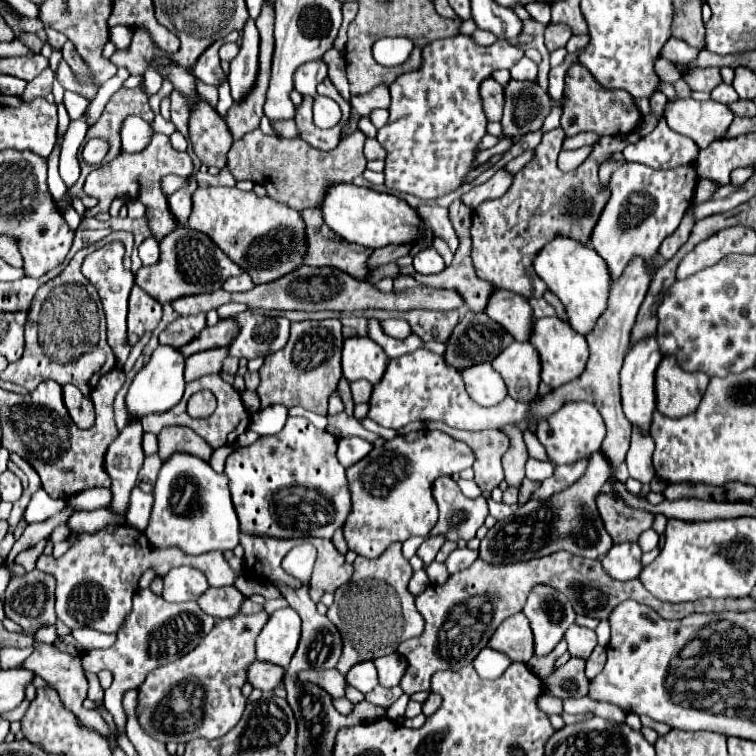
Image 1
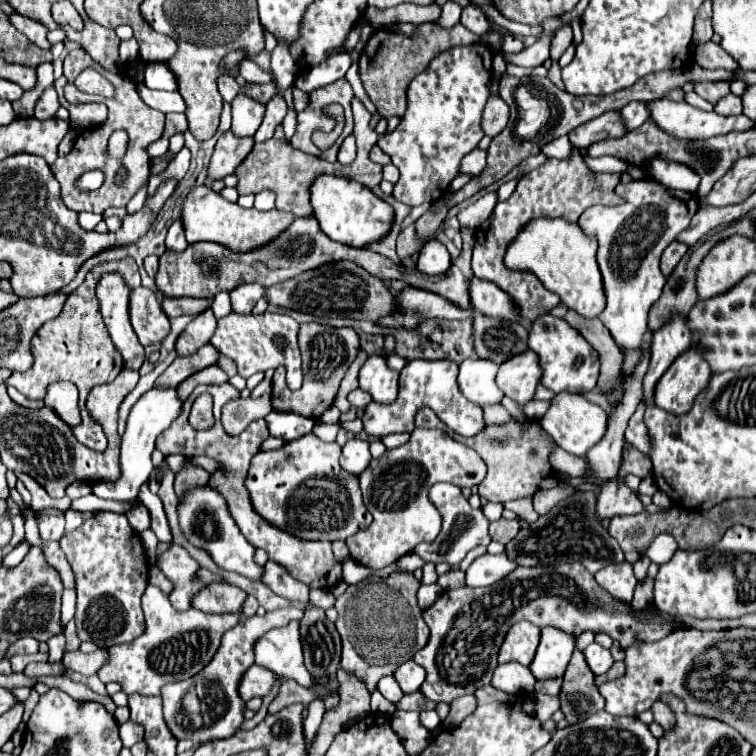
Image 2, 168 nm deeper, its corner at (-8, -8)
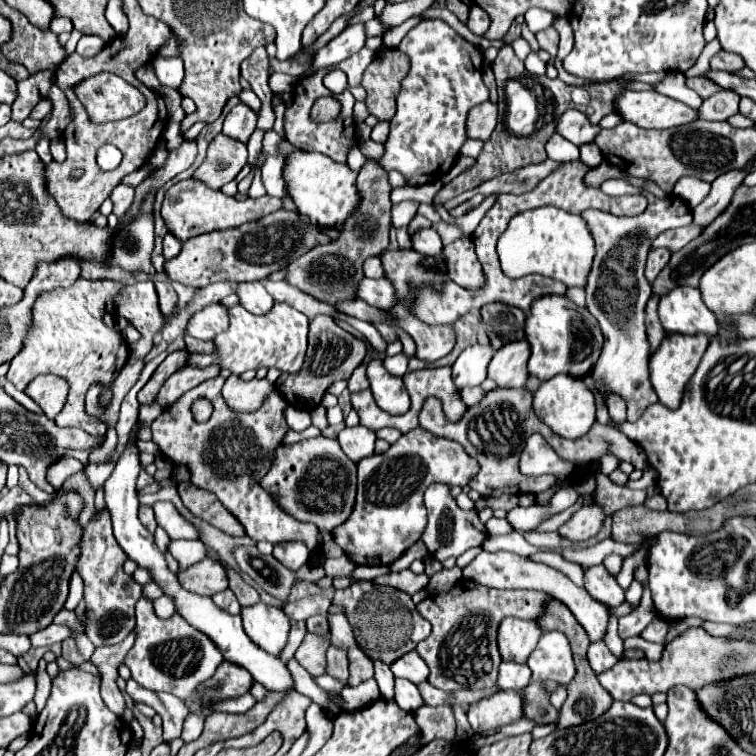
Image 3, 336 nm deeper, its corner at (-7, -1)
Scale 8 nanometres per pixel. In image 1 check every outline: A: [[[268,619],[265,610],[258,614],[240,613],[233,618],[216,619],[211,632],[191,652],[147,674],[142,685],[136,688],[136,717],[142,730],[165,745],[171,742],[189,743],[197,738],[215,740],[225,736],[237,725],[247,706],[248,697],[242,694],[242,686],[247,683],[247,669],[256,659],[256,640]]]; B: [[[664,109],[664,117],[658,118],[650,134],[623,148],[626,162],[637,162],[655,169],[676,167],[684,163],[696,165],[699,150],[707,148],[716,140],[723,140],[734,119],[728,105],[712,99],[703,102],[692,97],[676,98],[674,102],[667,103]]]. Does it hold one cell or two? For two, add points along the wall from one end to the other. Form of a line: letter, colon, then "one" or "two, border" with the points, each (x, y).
A: one
B: two, border (664, 116), (664, 120), (672, 129), (690, 137), (700, 148)

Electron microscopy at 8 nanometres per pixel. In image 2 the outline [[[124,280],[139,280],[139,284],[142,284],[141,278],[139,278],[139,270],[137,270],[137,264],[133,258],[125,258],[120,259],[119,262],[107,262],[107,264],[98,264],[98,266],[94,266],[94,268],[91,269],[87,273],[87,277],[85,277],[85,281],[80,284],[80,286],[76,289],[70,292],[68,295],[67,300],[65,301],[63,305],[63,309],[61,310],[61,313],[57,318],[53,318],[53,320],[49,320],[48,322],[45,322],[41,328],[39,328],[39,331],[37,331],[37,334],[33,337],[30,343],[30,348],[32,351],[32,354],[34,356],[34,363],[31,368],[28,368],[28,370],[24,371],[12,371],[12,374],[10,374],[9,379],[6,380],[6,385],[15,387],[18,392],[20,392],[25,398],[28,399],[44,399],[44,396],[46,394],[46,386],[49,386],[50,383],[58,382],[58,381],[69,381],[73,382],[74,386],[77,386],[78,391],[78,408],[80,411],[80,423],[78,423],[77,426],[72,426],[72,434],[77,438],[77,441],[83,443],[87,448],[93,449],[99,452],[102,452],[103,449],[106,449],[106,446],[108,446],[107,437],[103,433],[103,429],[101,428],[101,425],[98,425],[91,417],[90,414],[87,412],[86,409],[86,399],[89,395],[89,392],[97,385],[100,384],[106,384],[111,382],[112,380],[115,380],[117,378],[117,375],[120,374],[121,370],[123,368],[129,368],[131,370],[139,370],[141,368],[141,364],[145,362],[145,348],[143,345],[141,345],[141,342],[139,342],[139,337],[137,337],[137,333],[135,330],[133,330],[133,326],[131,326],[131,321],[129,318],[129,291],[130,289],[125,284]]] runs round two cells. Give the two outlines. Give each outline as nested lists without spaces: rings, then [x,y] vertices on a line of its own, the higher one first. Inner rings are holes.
[[[133,258],[120,259],[119,262],[107,262],[107,264],[98,264],[94,266],[87,273],[85,281],[80,286],[70,292],[67,300],[63,305],[63,309],[57,318],[45,322],[37,334],[33,337],[30,343],[30,348],[34,356],[34,363],[31,368],[24,371],[12,371],[9,379],[6,380],[6,385],[15,387],[25,398],[28,399],[44,399],[46,394],[46,386],[50,383],[58,381],[73,382],[74,386],[77,386],[78,391],[78,408],[80,411],[80,423],[77,426],[72,426],[72,434],[77,438],[77,441],[83,443],[87,448],[102,452],[108,446],[107,437],[103,433],[101,425],[98,425],[87,412],[86,399],[89,392],[97,385],[106,384],[115,380],[117,375],[120,374],[124,368],[124,360],[121,353],[117,351],[113,344],[113,340],[109,335],[109,329],[105,324],[104,318],[101,315],[100,302],[97,298],[96,288],[101,278],[105,274],[116,273],[124,280],[139,280],[139,284],[142,284],[141,278],[139,278],[139,270],[137,270],[137,264]]]
[[[116,273],[105,274],[96,288],[101,315],[109,329],[109,335],[124,360],[124,368],[139,370],[145,362],[145,348],[129,318],[129,291]]]

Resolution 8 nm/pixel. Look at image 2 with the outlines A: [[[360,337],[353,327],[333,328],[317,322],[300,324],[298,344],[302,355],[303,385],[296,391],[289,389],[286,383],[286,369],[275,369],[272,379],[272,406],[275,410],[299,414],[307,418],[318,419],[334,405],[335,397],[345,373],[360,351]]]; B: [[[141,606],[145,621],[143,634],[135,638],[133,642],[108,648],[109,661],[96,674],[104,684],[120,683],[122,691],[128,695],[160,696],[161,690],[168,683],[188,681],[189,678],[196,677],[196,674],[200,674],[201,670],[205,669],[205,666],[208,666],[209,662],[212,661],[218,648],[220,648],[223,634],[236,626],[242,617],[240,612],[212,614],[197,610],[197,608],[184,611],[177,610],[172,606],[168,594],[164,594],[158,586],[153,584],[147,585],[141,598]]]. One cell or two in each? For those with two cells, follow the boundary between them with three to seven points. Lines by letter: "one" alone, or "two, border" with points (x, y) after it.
A: one
B: one

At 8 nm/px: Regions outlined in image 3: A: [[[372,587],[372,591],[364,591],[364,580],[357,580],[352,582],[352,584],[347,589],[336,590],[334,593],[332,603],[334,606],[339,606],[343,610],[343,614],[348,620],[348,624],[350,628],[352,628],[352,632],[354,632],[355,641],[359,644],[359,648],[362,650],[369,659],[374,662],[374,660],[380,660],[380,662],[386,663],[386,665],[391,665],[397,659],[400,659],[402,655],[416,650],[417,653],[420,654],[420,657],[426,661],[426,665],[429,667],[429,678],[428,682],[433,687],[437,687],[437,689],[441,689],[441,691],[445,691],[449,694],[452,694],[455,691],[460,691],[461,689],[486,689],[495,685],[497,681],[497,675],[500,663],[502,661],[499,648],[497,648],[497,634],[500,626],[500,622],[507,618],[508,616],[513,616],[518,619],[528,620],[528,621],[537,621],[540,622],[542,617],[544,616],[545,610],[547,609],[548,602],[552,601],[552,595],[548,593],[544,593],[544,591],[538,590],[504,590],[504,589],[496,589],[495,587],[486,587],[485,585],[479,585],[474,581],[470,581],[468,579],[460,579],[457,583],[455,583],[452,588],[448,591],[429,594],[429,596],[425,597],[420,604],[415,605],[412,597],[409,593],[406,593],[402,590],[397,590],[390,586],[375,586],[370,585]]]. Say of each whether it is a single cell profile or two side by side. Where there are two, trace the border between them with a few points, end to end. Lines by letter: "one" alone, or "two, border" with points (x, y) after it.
A: two, border (417, 606), (419, 614), (429, 623), (430, 631), (415, 649)

